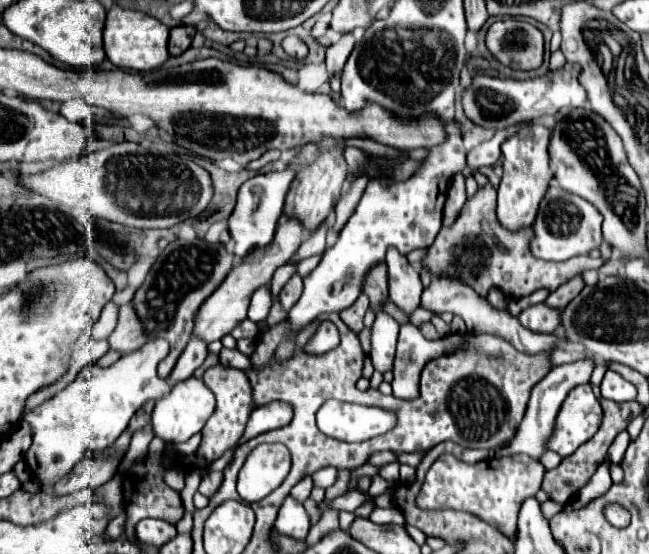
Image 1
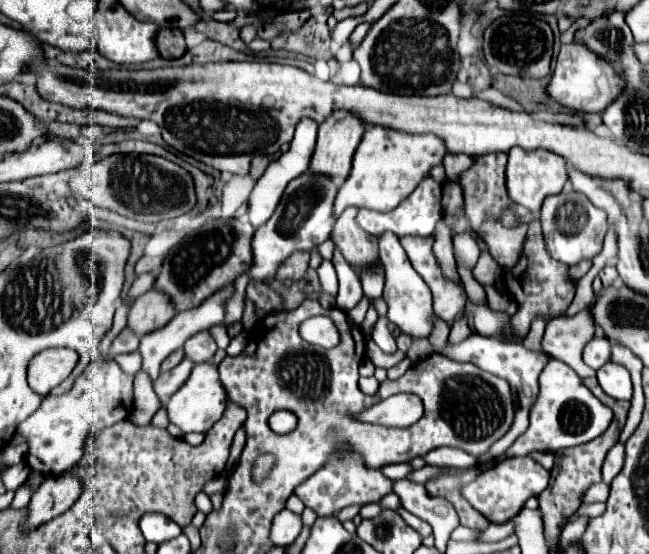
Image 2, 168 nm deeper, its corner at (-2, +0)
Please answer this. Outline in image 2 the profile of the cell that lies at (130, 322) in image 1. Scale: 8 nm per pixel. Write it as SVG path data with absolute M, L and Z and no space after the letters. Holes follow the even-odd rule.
M151 289L133 301L127 315L127 327L137 337L143 337L165 327L173 317L173 307L165 303L165 295L157 295L157 291Z

